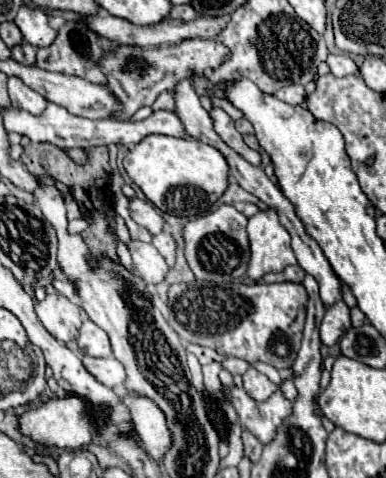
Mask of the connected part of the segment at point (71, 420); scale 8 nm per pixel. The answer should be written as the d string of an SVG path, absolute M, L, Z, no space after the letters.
M53 396L41 408L37 408L33 412L19 414L19 422L21 422L19 426L21 426L23 434L27 434L35 442L41 442L47 446L77 450L77 448L97 440L95 434L91 434L91 426L87 426L87 422L83 422L83 402L79 402L79 398L67 398L67 396L57 398L57 396Z

